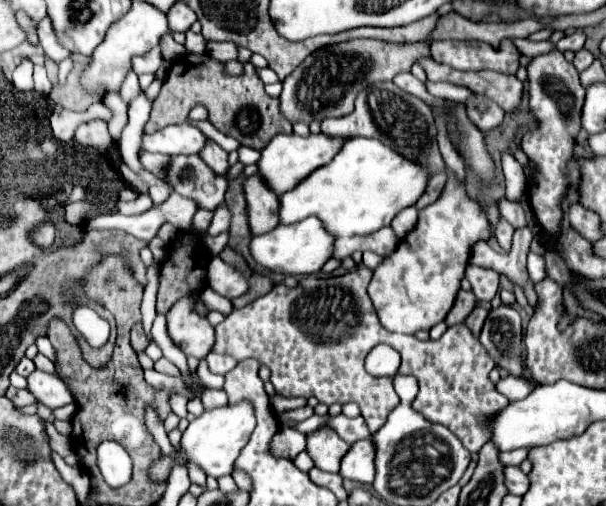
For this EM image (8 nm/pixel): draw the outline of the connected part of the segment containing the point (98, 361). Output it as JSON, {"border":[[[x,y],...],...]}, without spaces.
{"border":[[[111,321],[109,324],[111,327],[110,337],[102,349],[92,349],[90,345],[80,343],[82,353],[84,353],[84,359],[88,361],[90,367],[106,367],[110,357],[112,356],[115,343],[115,323]]]}

